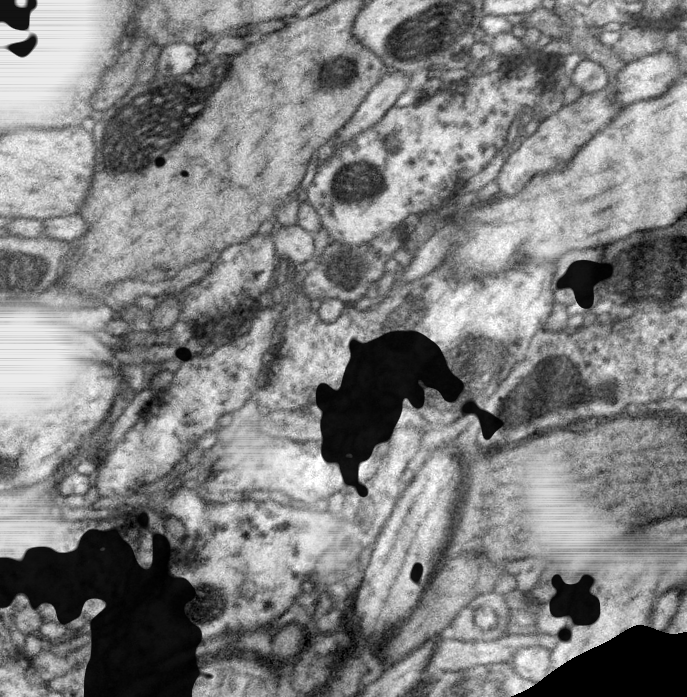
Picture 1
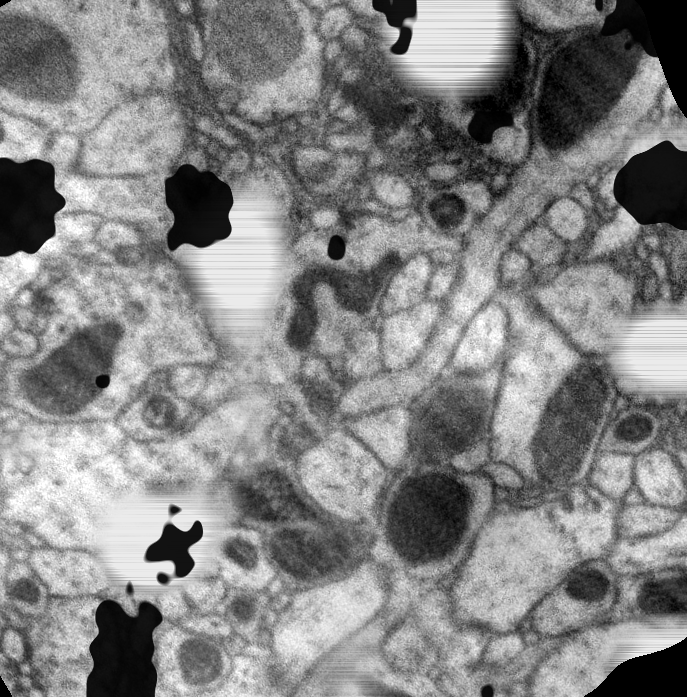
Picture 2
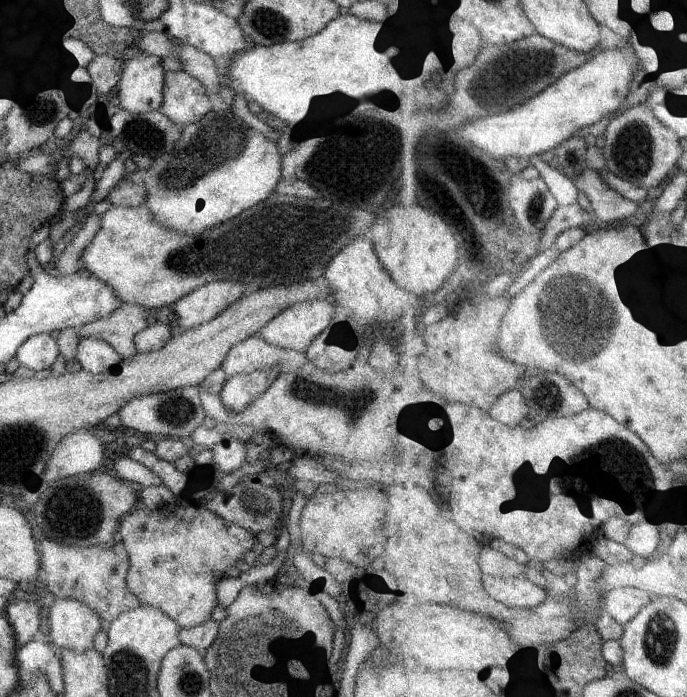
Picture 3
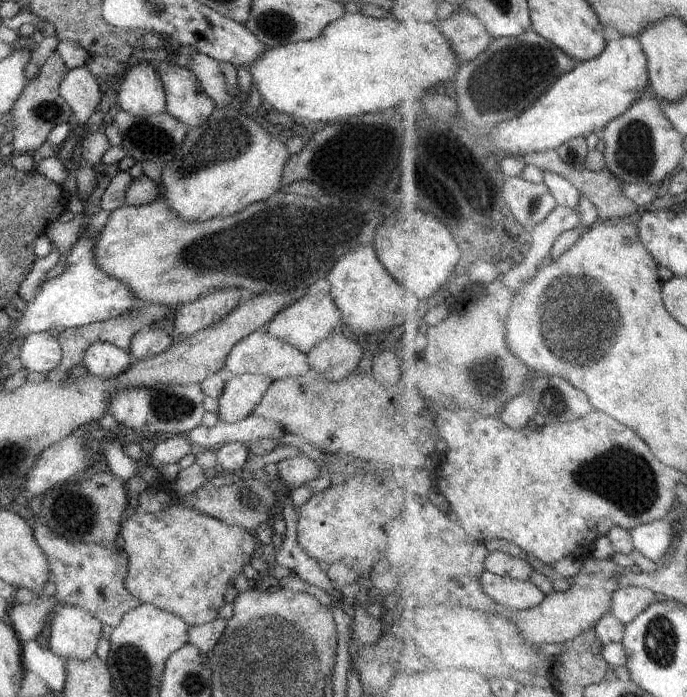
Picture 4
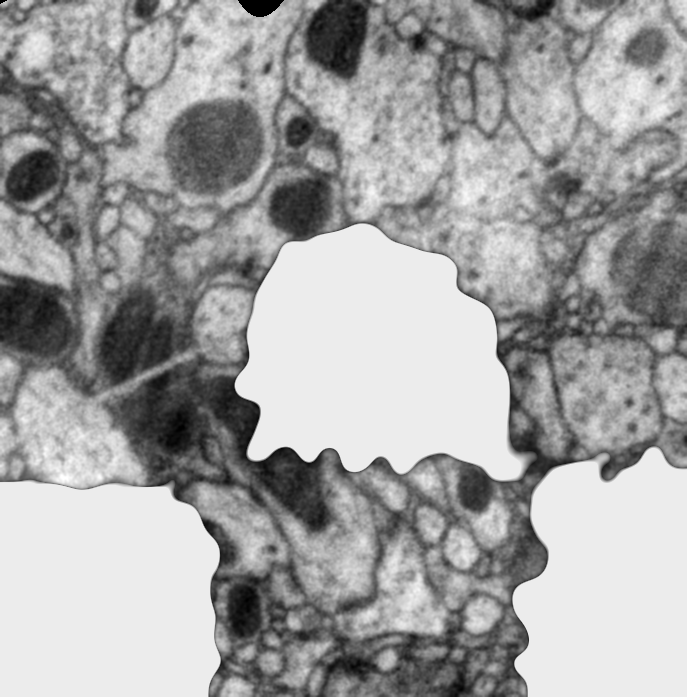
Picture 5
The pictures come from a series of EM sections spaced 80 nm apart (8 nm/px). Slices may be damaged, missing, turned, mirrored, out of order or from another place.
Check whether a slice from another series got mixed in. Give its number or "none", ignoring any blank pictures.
1

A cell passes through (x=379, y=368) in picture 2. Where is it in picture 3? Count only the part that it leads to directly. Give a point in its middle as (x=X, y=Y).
(x=332, y=351)

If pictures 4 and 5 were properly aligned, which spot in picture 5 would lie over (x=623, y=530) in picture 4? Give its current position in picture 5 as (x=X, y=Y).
(x=381, y=17)

